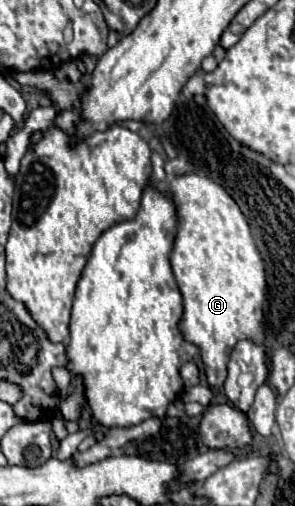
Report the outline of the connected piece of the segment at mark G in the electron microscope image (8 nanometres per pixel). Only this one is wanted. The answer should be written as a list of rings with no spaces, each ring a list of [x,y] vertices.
[[[183,173],[169,183],[169,197],[177,211],[177,235],[171,251],[171,267],[183,295],[183,337],[195,343],[207,367],[213,389],[227,377],[227,361],[239,339],[263,343],[265,269],[255,241],[231,195],[205,175]]]

